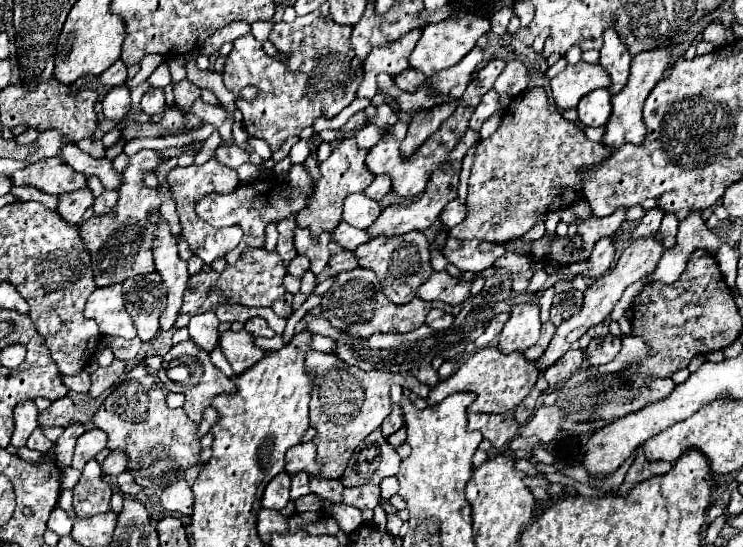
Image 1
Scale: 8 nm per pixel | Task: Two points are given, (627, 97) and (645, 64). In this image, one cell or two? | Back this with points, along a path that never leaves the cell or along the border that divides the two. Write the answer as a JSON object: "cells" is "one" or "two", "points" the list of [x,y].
{"cells":"one","points":[[637,81]]}

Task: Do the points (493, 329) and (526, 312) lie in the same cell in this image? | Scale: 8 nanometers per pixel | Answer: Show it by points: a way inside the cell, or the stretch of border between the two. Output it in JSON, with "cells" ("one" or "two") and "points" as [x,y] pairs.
{"cells":"two","points":[[496,341],[499,336],[499,333],[501,333],[501,331],[503,330],[505,323],[509,320],[510,313]]}

